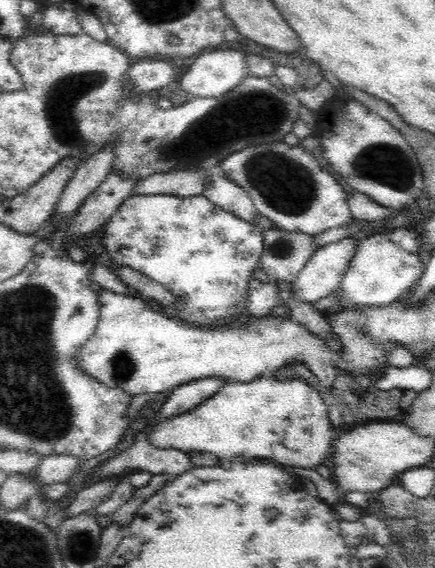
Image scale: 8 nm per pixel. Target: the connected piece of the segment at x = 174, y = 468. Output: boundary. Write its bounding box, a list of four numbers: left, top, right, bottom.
[94,431,192,480]

